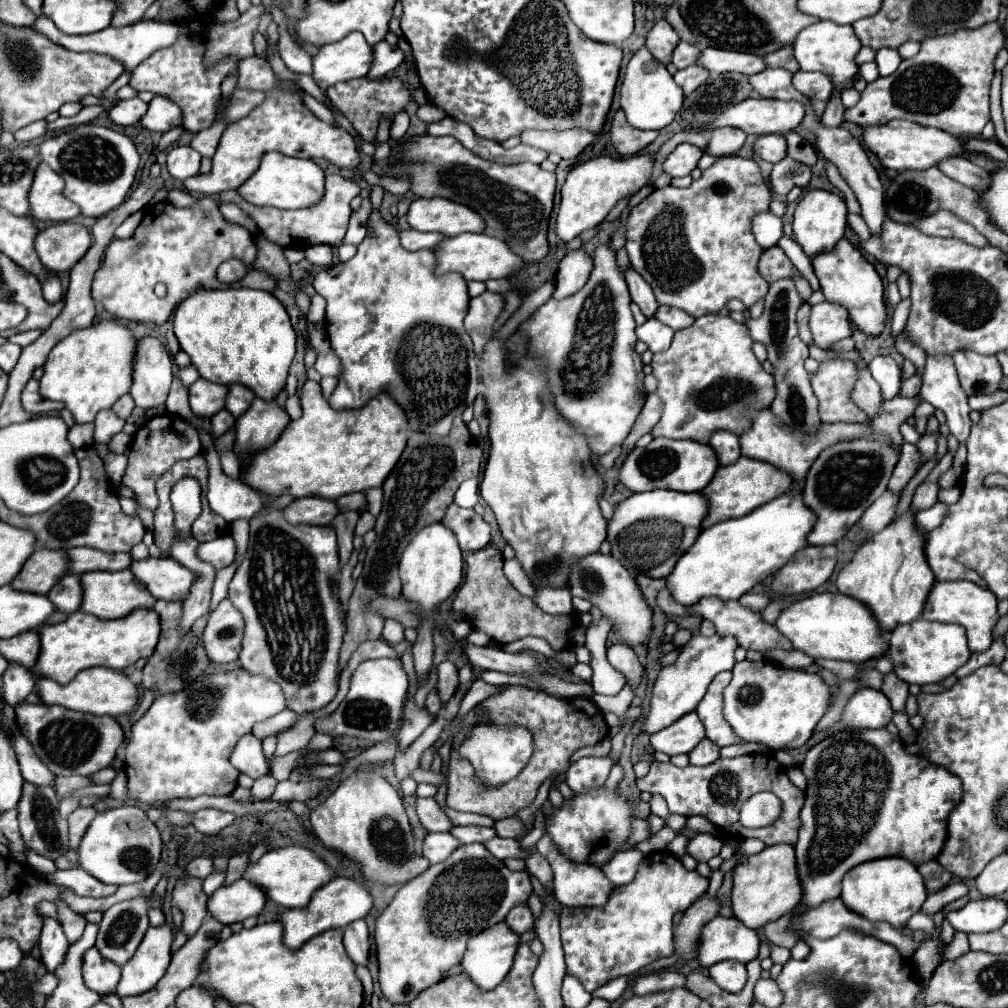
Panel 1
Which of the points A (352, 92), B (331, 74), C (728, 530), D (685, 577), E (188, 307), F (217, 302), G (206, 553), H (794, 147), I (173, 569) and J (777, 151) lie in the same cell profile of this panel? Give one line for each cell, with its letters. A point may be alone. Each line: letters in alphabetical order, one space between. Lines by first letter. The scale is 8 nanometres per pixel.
A
B
C D
E F
G
H
I
J

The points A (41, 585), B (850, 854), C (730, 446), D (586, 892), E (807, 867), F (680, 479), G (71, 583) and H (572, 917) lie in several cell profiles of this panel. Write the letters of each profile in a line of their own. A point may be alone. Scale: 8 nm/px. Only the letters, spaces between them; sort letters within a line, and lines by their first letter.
A
B E
C
D
F
G
H

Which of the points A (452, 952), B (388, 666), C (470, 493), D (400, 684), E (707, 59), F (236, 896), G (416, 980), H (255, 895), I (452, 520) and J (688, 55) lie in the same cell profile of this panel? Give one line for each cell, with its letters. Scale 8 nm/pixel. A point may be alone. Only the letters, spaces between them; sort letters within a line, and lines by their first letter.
A G
B D
C
E
F H
I
J

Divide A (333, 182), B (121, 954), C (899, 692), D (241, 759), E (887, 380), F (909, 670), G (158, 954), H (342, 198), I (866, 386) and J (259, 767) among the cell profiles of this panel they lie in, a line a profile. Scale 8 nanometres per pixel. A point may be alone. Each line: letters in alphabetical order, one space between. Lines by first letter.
A H
B
C
D J
E
F
G
I

